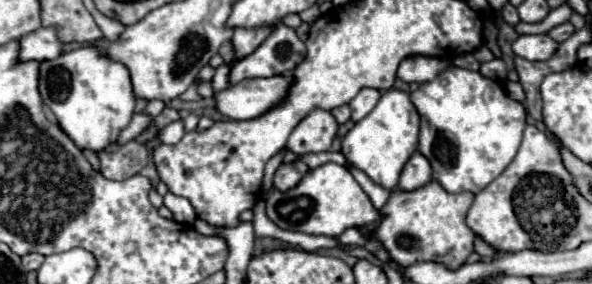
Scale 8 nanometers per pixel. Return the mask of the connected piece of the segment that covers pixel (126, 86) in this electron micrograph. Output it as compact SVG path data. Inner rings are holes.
M76 47L40 65L40 95L58 119L60 129L78 145L94 153L114 145L134 115L134 93L128 69L106 57L98 47Z

